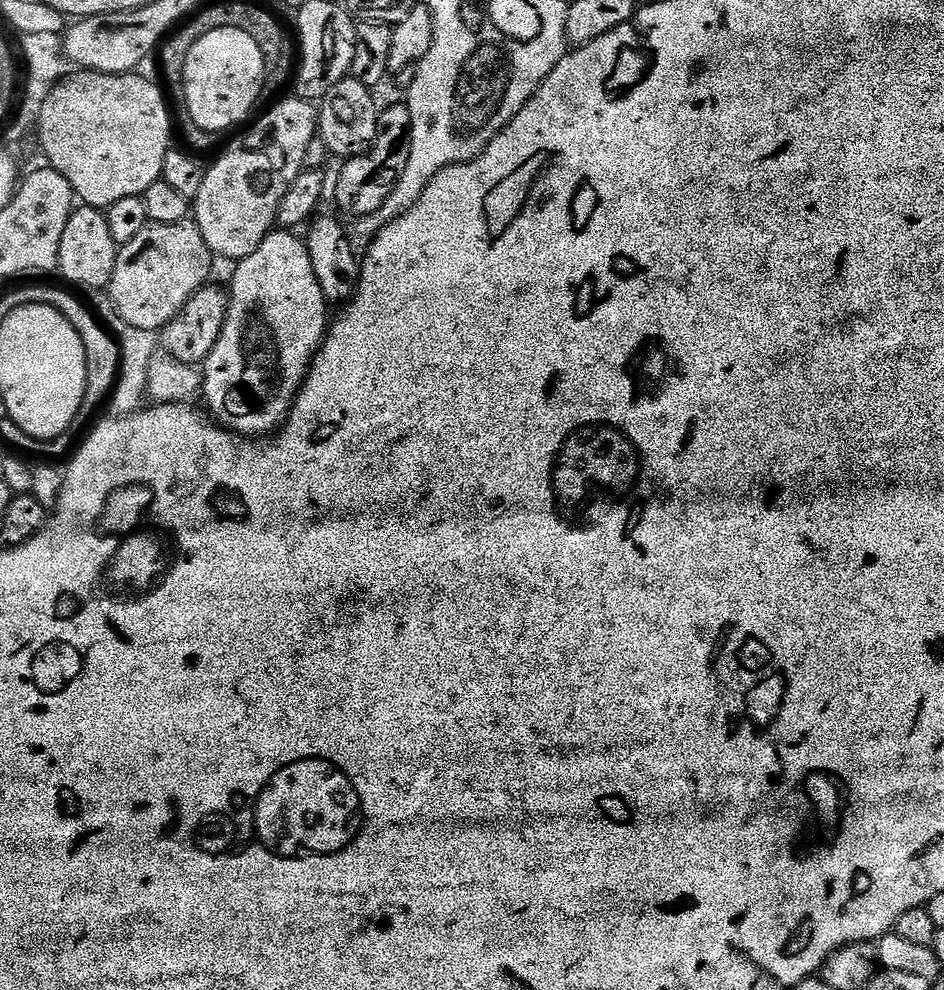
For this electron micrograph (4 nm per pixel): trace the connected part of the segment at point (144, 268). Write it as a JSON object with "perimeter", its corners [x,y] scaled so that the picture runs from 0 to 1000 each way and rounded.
{"perimeter":[[[207,225],[162,226],[123,256],[117,296],[122,318],[158,337],[173,333],[194,315],[197,305],[221,286],[227,260]]]}

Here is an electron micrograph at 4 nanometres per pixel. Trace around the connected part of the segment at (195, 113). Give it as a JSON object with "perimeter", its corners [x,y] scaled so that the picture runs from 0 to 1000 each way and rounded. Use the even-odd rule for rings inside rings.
{"perimeter":[[[247,28],[222,30],[197,55],[193,84],[200,119],[216,133],[237,133],[256,124],[278,94],[281,76],[278,51],[265,34]]]}

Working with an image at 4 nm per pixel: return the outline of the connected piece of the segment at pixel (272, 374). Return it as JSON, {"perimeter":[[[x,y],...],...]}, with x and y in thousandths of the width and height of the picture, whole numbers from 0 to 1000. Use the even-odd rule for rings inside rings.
{"perimeter":[[[289,232],[285,234],[284,238],[278,244],[278,248],[273,248],[273,253],[269,253],[269,257],[265,257],[265,261],[253,264],[249,268],[250,276],[246,279],[246,291],[242,295],[242,316],[239,317],[239,325],[235,329],[235,337],[231,341],[231,345],[227,349],[227,354],[222,354],[219,364],[214,369],[214,401],[220,407],[219,415],[222,417],[224,423],[228,424],[230,428],[235,432],[240,432],[250,437],[251,440],[260,442],[284,442],[289,438],[296,437],[297,433],[300,432],[302,426],[305,425],[305,416],[309,413],[309,407],[314,405],[314,399],[318,397],[318,392],[322,389],[322,384],[326,380],[326,372],[331,369],[331,363],[335,360],[335,355],[339,353],[339,348],[343,346],[343,341],[347,333],[350,326],[350,319],[346,319],[346,315],[350,314],[350,308],[345,300],[341,297],[341,289],[337,289],[337,281],[333,281],[333,269],[328,265],[328,257],[326,256],[325,245],[321,241],[318,242],[314,239],[315,235],[309,232]]]}

